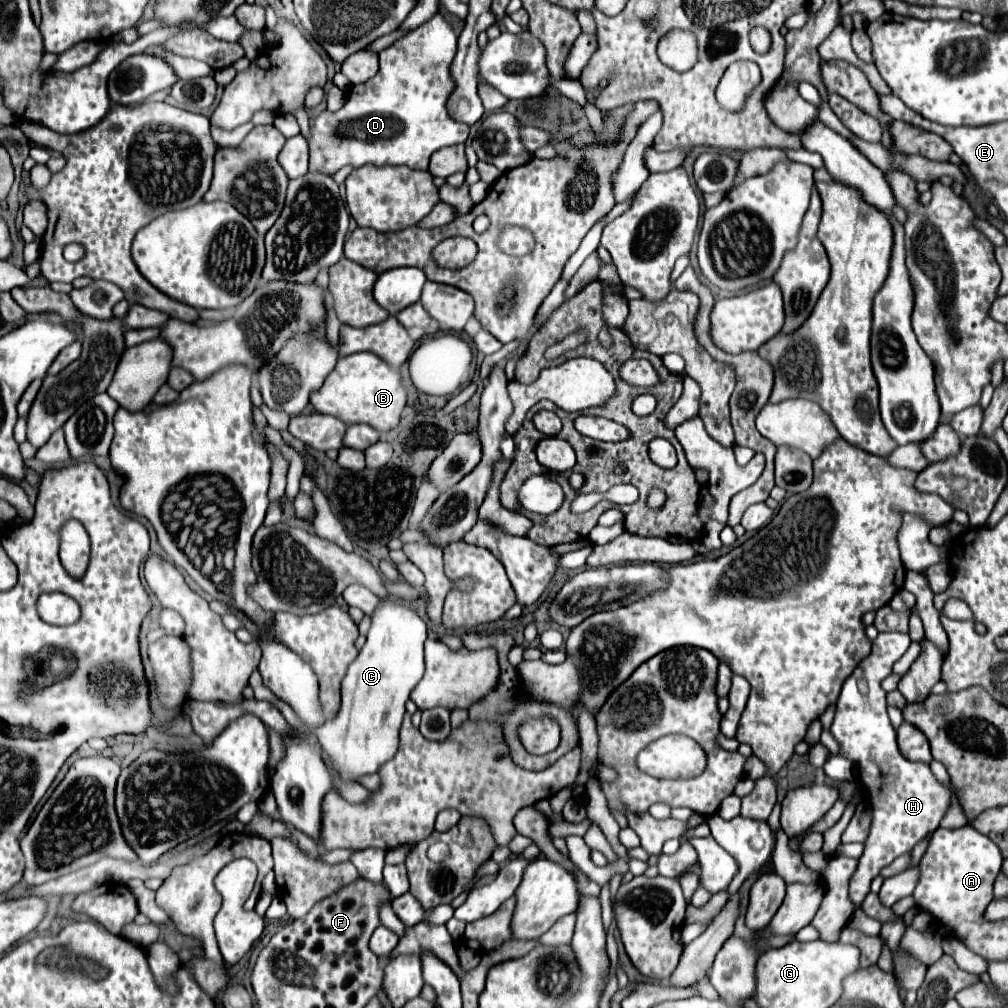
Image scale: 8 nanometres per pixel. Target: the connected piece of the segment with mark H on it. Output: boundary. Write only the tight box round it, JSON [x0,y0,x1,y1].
[832,632,950,906]

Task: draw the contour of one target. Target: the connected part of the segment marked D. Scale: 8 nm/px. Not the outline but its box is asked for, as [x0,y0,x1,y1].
[310,14,470,176]

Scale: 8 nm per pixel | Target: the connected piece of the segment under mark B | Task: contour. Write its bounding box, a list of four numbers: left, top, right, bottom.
[310,352,406,432]

